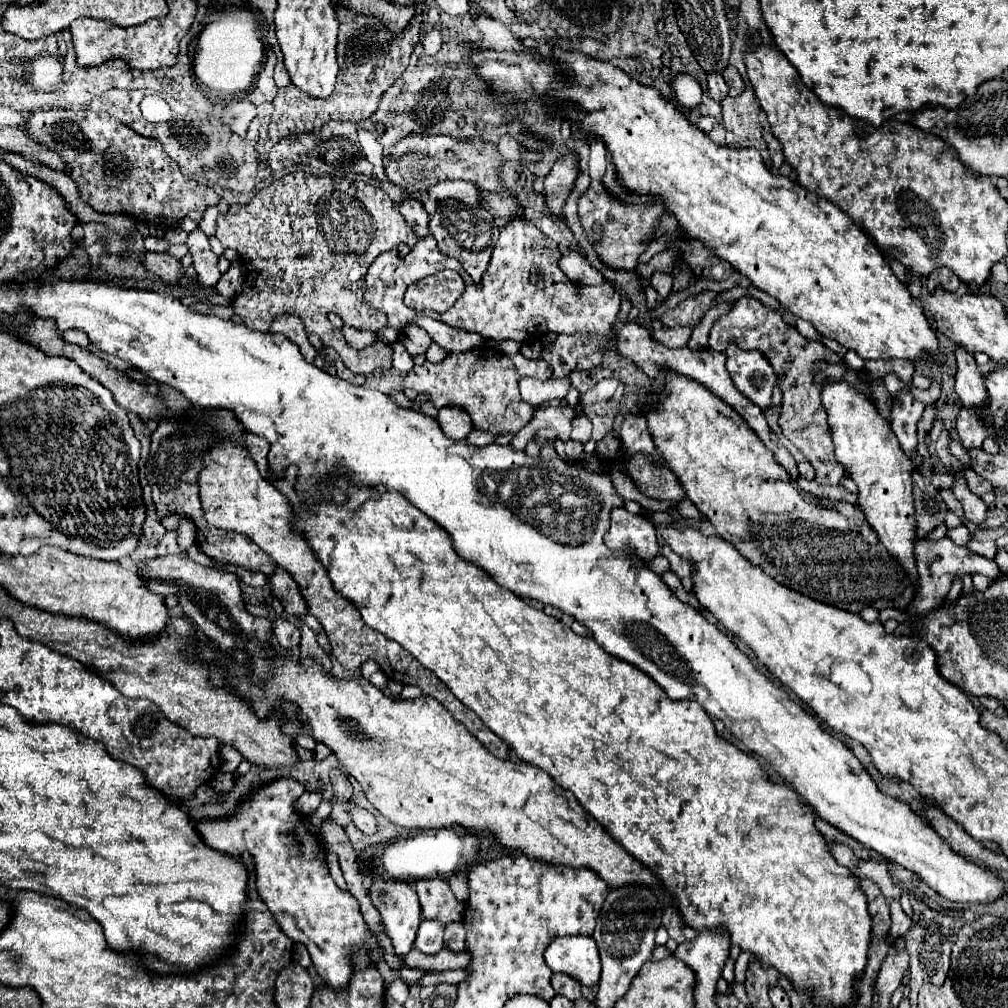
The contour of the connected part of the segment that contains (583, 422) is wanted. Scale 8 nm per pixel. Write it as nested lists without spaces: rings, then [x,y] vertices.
[[[581,414],[579,418],[573,420],[573,432],[571,432],[571,440],[579,440],[579,442],[587,442],[591,438],[591,422],[585,414]]]

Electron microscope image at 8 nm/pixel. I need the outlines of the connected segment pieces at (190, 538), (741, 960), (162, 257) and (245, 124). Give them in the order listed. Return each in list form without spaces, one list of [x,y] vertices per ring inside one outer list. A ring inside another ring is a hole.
[[[187,518],[179,520],[179,528],[177,528],[177,544],[179,548],[185,552],[191,544],[195,542],[195,524]]]
[[[741,952],[741,956],[735,962],[735,980],[741,982],[741,984],[745,982],[745,970],[747,970],[747,964],[749,964],[751,958],[753,958],[751,952]]]
[[[145,252],[141,256],[141,264],[155,276],[167,282],[177,282],[181,278],[181,262],[173,258],[171,254],[159,254],[159,252]]]
[[[235,101],[223,108],[223,122],[231,126],[232,131],[244,138],[251,121],[256,116],[256,107],[248,101]]]

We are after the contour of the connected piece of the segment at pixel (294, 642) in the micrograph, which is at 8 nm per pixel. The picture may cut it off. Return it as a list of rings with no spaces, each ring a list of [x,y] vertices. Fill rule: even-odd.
[[[277,618],[277,620],[273,622],[273,632],[275,632],[275,638],[277,638],[277,642],[279,642],[279,646],[281,646],[283,650],[297,650],[301,632],[299,632],[299,628],[295,626],[295,622]]]

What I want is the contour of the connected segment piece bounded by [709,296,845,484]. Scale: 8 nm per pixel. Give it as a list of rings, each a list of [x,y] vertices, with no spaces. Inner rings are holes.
[[[743,296],[735,300],[735,306],[719,316],[711,330],[709,330],[709,348],[717,352],[725,352],[725,348],[735,342],[743,350],[759,350],[767,354],[777,378],[779,388],[783,392],[781,402],[781,418],[779,428],[781,432],[803,452],[803,456],[813,464],[817,470],[815,482],[819,484],[839,484],[845,478],[845,468],[841,462],[837,462],[833,452],[833,442],[827,412],[823,410],[821,402],[821,382],[813,382],[815,376],[815,364],[827,362],[827,364],[843,364],[843,358],[829,348],[825,348],[821,342],[811,342],[803,338],[795,326],[789,326],[783,322],[783,316],[779,312],[773,312],[765,308],[757,298]],[[783,376],[783,380],[781,380]]]

